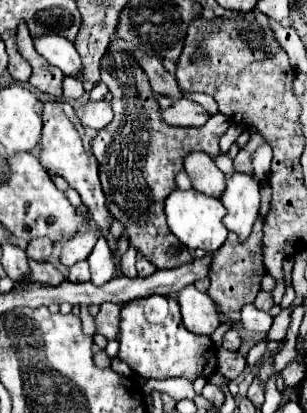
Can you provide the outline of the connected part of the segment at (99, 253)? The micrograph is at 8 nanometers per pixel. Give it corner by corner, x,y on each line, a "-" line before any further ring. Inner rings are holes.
103,236
97,240
97,244
91,250
87,262
91,264
91,282
95,286
103,286
105,282
109,282
115,276
113,256
111,256
111,250
109,250
107,240

